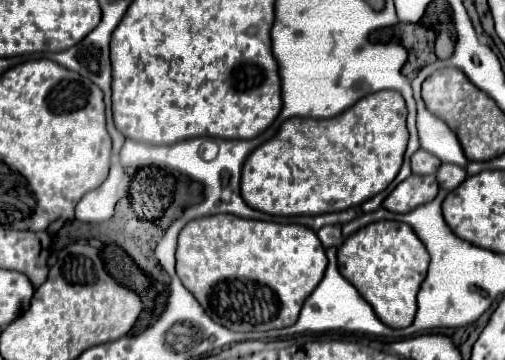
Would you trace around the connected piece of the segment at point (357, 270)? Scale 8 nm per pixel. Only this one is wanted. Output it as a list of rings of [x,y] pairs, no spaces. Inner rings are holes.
[[[372,222],[338,248],[338,268],[342,276],[364,296],[376,316],[390,328],[406,328],[414,322],[416,294],[428,270],[428,250],[414,230],[404,222]]]

